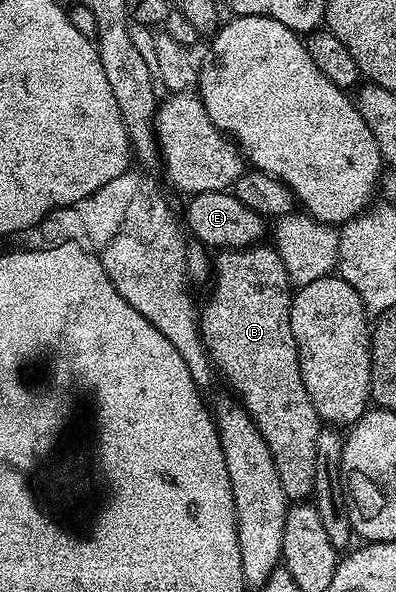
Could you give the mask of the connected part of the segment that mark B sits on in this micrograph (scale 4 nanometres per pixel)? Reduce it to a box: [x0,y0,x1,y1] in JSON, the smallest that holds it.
[199,244,323,500]

